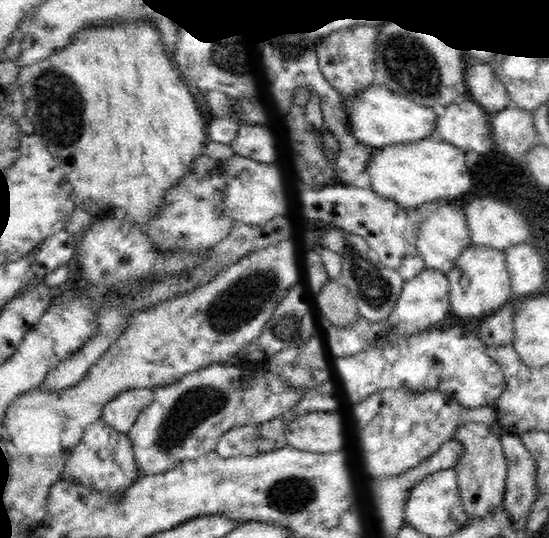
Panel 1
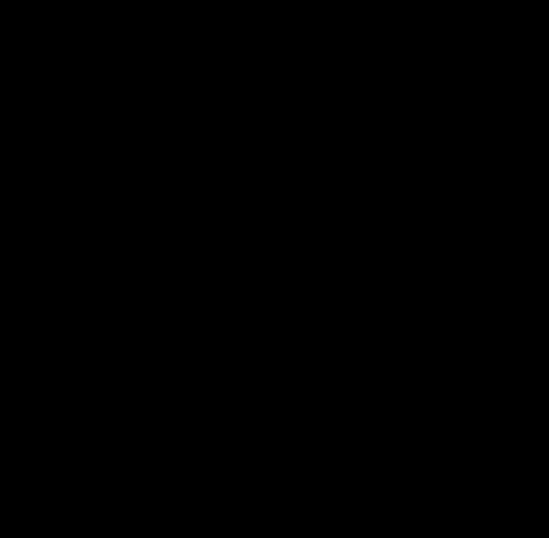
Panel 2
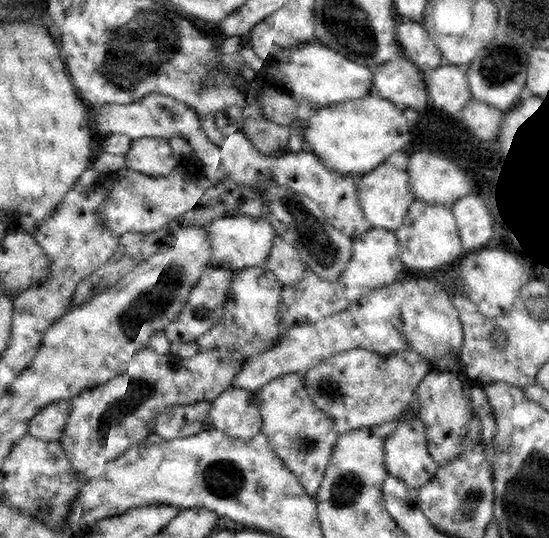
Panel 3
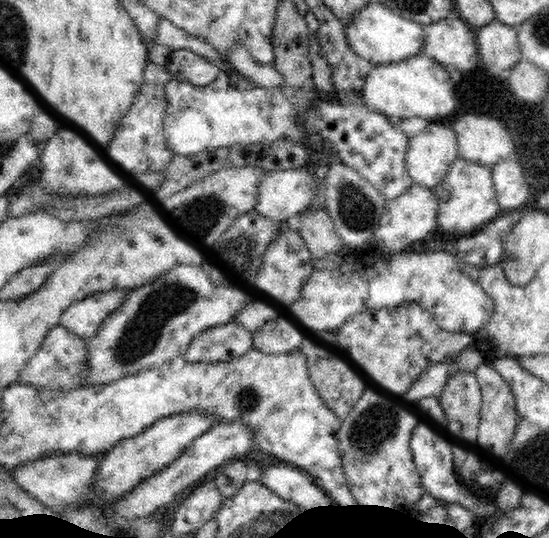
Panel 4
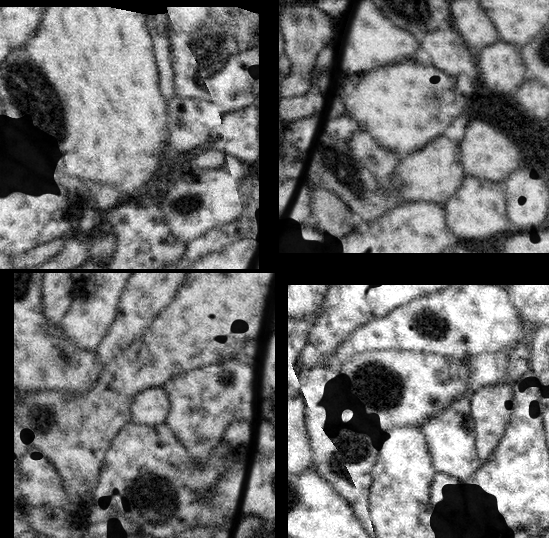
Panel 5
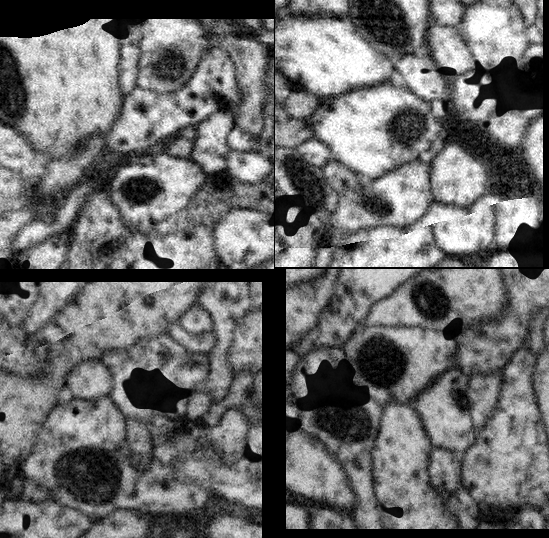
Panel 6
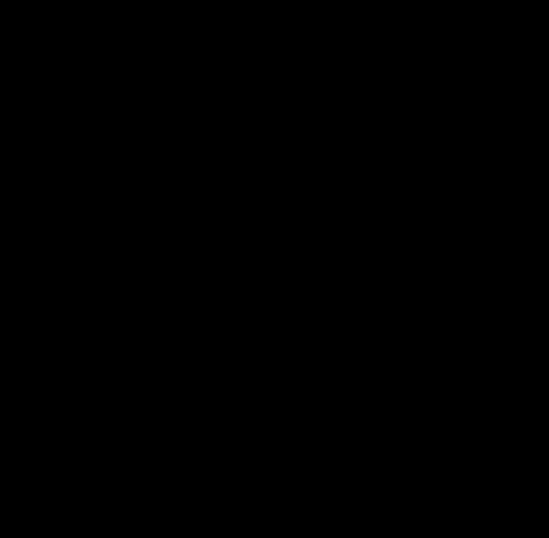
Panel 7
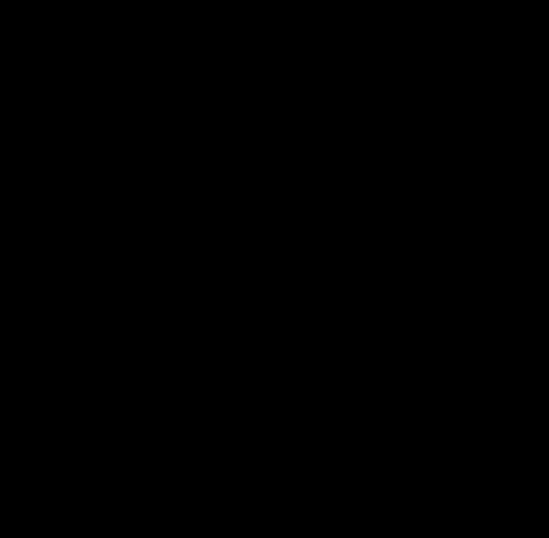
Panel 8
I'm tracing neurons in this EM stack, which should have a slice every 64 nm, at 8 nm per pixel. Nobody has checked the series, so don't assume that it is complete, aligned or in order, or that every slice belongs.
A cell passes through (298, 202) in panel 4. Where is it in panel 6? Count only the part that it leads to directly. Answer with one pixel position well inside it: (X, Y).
(245, 238)

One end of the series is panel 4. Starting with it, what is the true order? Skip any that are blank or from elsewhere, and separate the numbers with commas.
4, 1, 3, 5, 6

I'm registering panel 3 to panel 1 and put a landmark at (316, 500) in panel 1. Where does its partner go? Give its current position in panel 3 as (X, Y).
(241, 484)

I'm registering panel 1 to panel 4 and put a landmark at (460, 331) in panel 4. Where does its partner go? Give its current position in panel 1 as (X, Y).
(480, 407)

